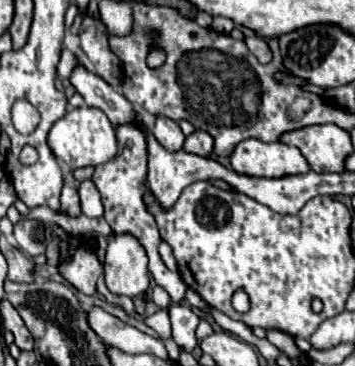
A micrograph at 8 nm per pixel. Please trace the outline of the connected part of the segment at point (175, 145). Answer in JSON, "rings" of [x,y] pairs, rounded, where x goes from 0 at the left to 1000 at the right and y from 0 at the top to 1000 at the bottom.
{"rings":[[[439,320],[439,342],[428,369],[445,380],[445,391],[456,402],[468,402],[473,413],[507,413],[518,396],[518,369],[501,347],[496,331],[485,325],[462,325],[462,320]]]}

